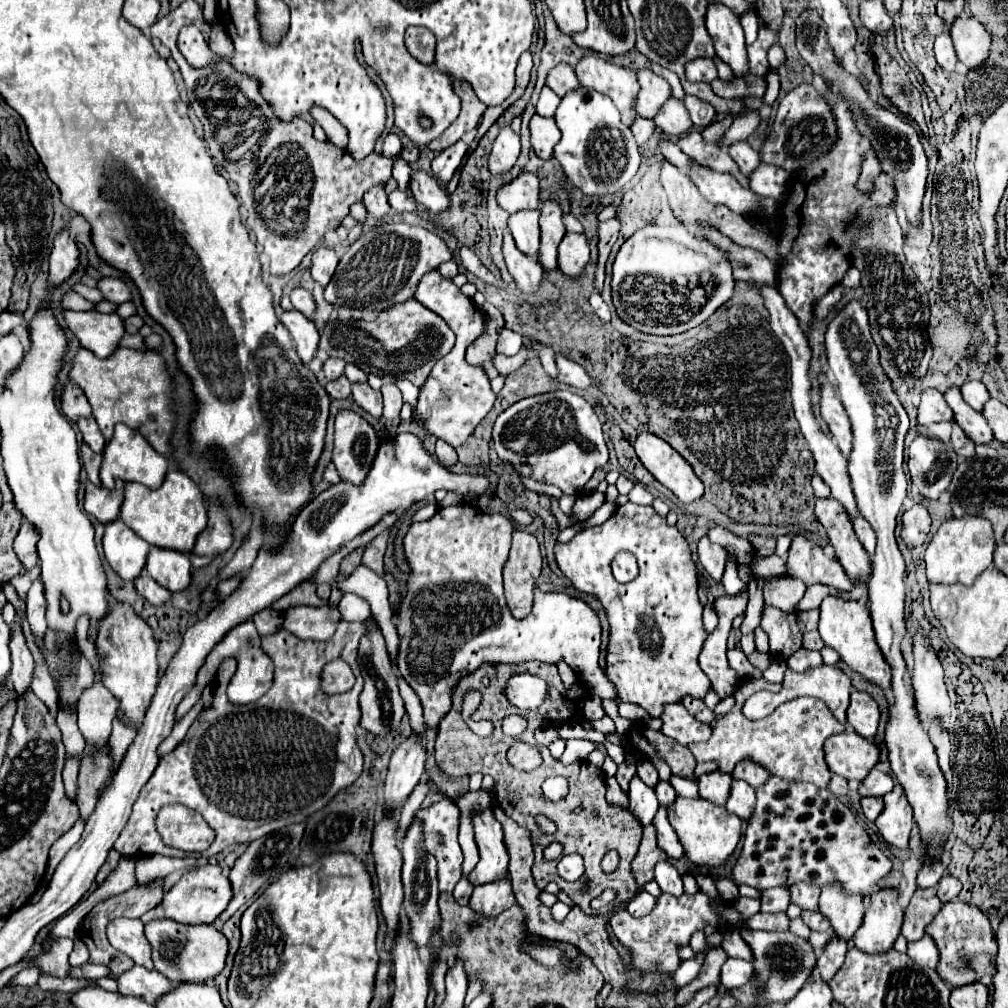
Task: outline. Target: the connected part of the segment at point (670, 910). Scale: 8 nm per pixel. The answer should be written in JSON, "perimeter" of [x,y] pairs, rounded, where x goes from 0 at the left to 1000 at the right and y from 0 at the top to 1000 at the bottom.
{"perimeter":[[[694,884],[690,888],[677,888],[677,890],[667,890],[663,886],[657,886],[653,890],[653,896],[647,906],[629,912],[623,904],[615,904],[613,908],[607,910],[605,918],[613,934],[617,934],[629,949],[629,957],[637,961],[637,965],[645,963],[657,963],[657,965],[669,965],[675,959],[675,949],[673,949],[673,938],[681,938],[685,934],[685,928],[690,922],[698,922],[698,916],[704,916],[710,922],[718,920],[728,920],[732,914],[732,906],[724,896],[714,898],[714,910],[710,910],[704,902],[702,890]]]}

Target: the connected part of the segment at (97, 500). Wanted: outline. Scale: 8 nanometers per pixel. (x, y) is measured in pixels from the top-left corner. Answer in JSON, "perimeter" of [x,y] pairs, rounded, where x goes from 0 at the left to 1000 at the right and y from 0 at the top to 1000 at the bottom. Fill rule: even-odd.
{"perimeter":[[[89,477],[85,479],[85,489],[83,489],[83,505],[93,511],[101,519],[109,519],[117,513],[119,499],[123,495],[121,491],[121,479],[115,477],[115,485],[105,485],[105,483],[95,483]]]}

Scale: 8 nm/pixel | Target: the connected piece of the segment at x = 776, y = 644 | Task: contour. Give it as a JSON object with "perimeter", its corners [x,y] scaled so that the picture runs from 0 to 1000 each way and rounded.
{"perimeter":[[[758,602],[754,620],[764,632],[766,652],[780,654],[796,642],[796,626],[792,624],[788,608],[778,608],[768,602]]]}

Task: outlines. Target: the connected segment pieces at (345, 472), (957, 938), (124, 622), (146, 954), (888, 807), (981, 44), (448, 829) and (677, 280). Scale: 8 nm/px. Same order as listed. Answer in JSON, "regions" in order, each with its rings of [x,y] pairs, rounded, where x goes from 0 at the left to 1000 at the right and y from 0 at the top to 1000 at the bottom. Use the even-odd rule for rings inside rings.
{"regions":[[[[339,406],[333,412],[329,459],[333,461],[339,477],[347,477],[351,481],[361,477],[375,439],[377,436],[371,424],[351,406]]],[[[956,894],[937,896],[925,916],[919,920],[919,926],[929,934],[933,943],[931,965],[942,977],[960,977],[972,973],[978,967],[988,965],[988,934],[986,926],[982,928],[980,910],[966,898]]],[[[111,598],[109,608],[97,622],[95,640],[99,642],[103,680],[119,695],[115,711],[135,725],[139,723],[145,703],[157,684],[157,662],[155,662],[155,636],[149,622],[133,608],[125,598]]],[[[117,910],[115,914],[109,914],[107,916],[107,934],[113,941],[131,949],[135,957],[153,961],[153,955],[149,949],[149,938],[143,930],[143,916],[139,912]]],[[[889,777],[885,787],[877,789],[877,805],[869,813],[869,820],[879,836],[891,842],[899,842],[905,818],[905,799],[901,799],[897,783]]],[[[948,17],[942,27],[942,37],[946,41],[946,49],[950,59],[958,66],[970,66],[976,63],[982,51],[982,33],[968,17]]],[[[446,793],[429,797],[427,801],[415,803],[415,807],[413,807],[413,813],[417,814],[417,818],[421,822],[421,842],[425,842],[425,846],[429,846],[435,854],[437,884],[448,884],[456,872],[456,860],[458,860],[460,848],[458,848],[458,842],[454,836],[454,811],[456,811],[456,805]]],[[[643,223],[615,245],[605,285],[607,301],[619,320],[635,330],[671,332],[694,322],[720,301],[726,295],[728,275],[722,253],[687,233],[679,223]]]]}

